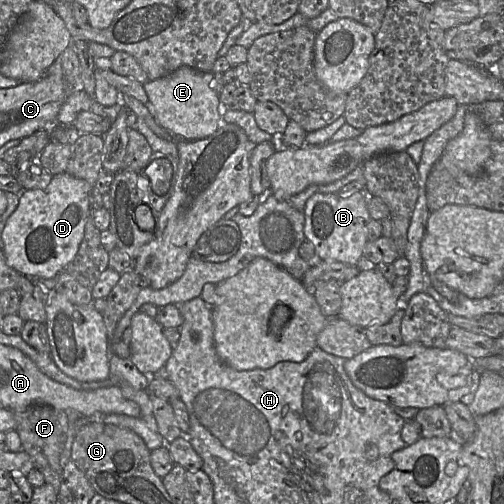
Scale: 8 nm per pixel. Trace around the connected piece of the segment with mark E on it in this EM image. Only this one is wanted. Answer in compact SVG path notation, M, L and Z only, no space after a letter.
M182 66L174 72L143 84L154 106L159 124L188 140L199 140L214 134L219 128L220 98L214 90L214 73Z

